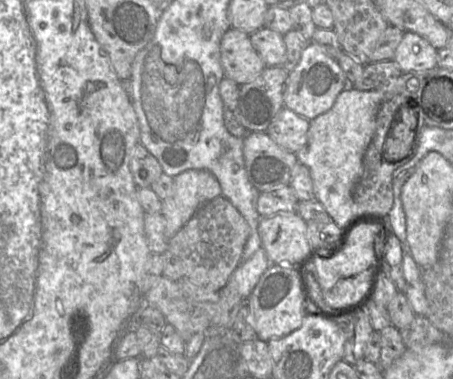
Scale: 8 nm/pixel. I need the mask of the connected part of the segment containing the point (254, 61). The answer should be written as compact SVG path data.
M230 27L220 43L224 77L243 85L257 77L266 67L253 47L250 35Z

